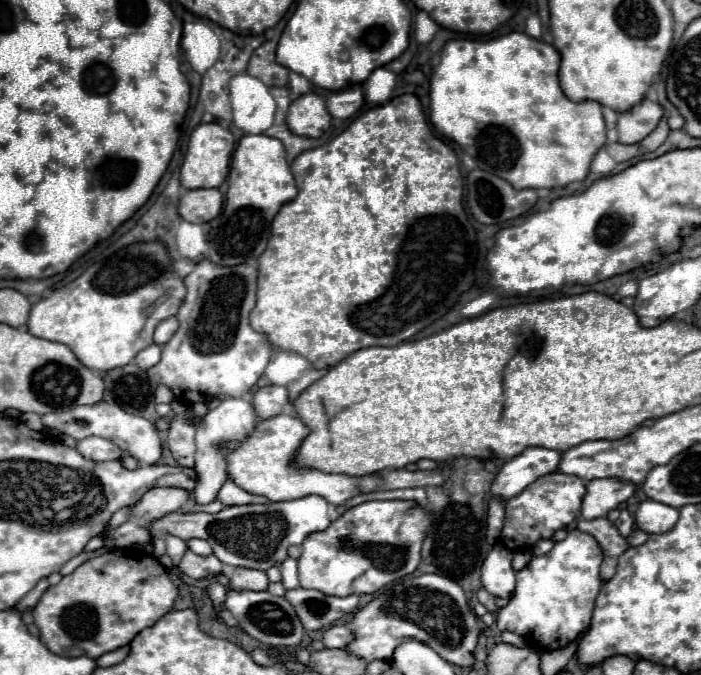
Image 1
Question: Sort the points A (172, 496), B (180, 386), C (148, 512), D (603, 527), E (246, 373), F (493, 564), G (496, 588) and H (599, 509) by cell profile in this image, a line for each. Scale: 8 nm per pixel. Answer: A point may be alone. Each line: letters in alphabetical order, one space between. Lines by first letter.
A C
B E
D
F G
H

